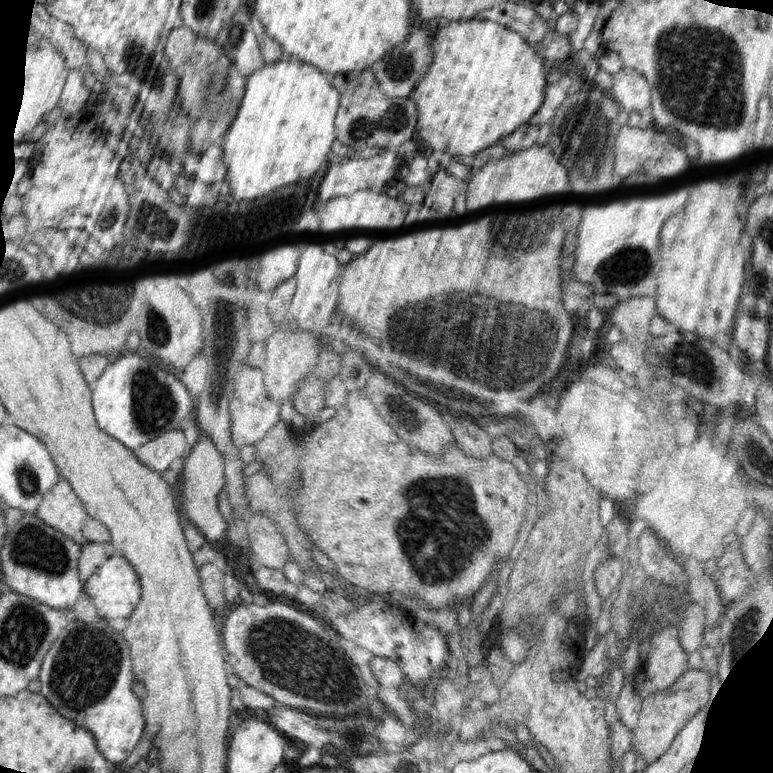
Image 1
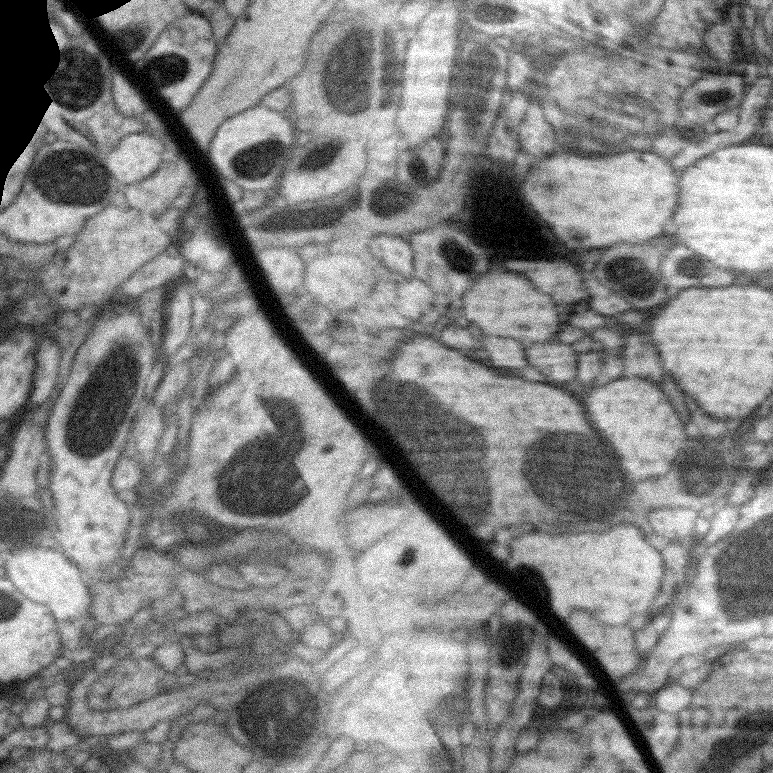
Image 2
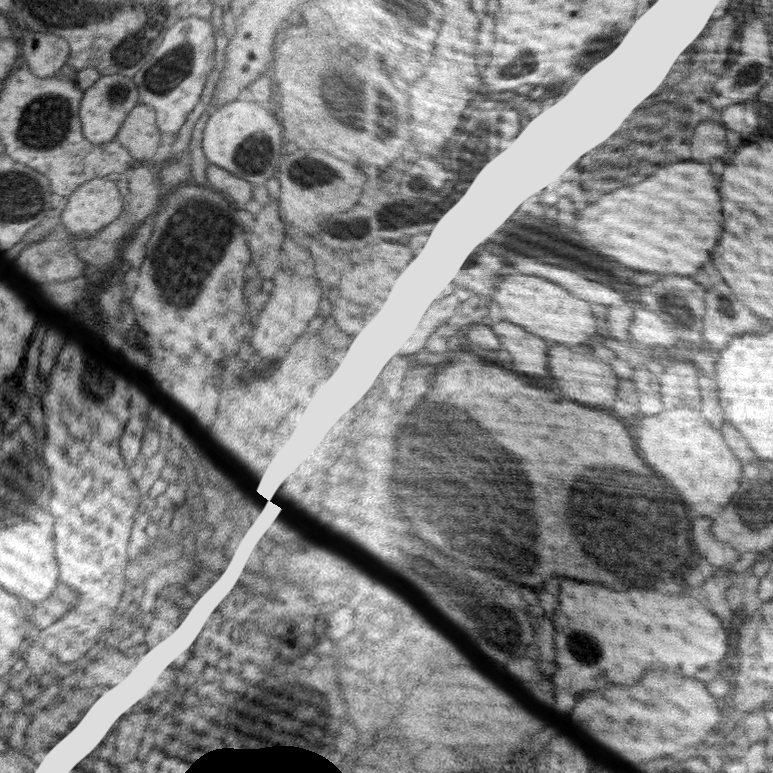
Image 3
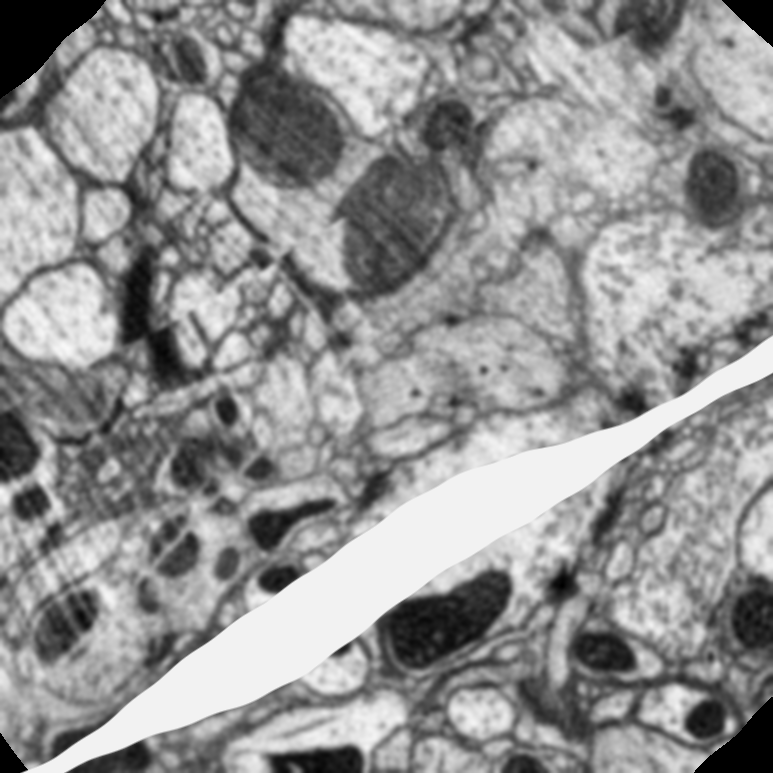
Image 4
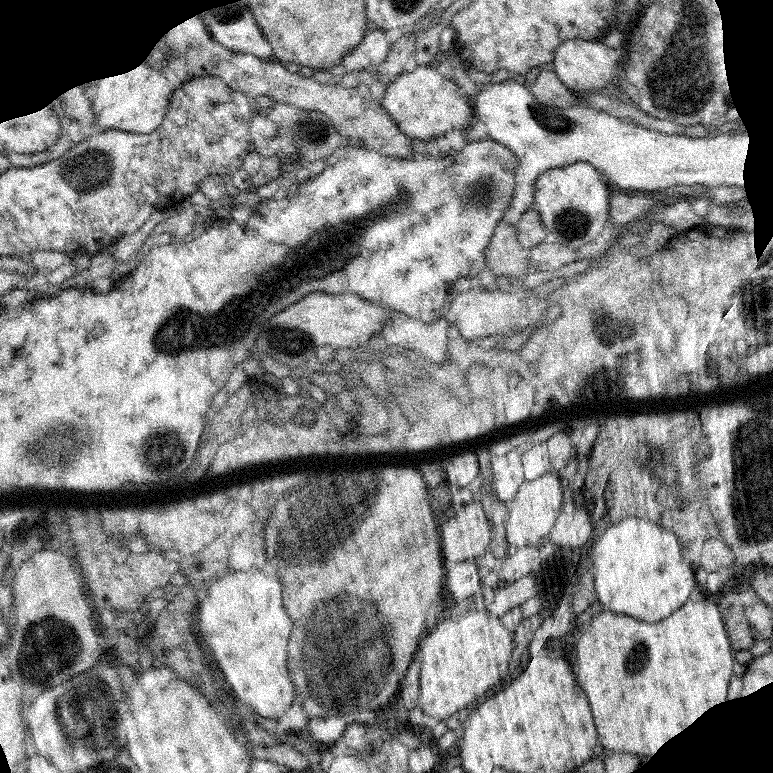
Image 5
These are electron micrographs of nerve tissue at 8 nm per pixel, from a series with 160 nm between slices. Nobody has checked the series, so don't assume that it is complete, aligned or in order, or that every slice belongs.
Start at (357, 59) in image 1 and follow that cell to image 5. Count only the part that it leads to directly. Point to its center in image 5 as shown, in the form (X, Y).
(661, 690)

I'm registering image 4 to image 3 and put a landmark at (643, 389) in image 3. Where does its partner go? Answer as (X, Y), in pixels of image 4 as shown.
(202, 211)

